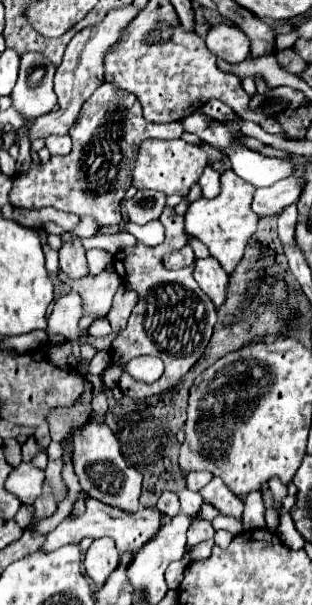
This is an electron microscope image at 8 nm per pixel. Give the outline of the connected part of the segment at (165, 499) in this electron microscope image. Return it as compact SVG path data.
M164 491L164 493L160 495L160 499L158 499L156 509L158 509L162 515L166 515L166 517L176 517L181 509L180 501L178 501L176 493L172 493L172 491Z

